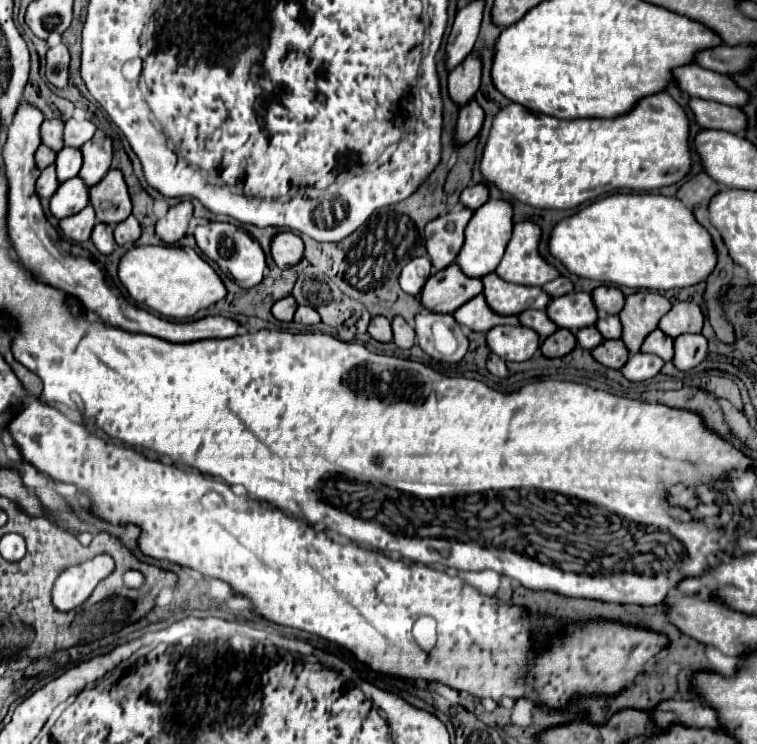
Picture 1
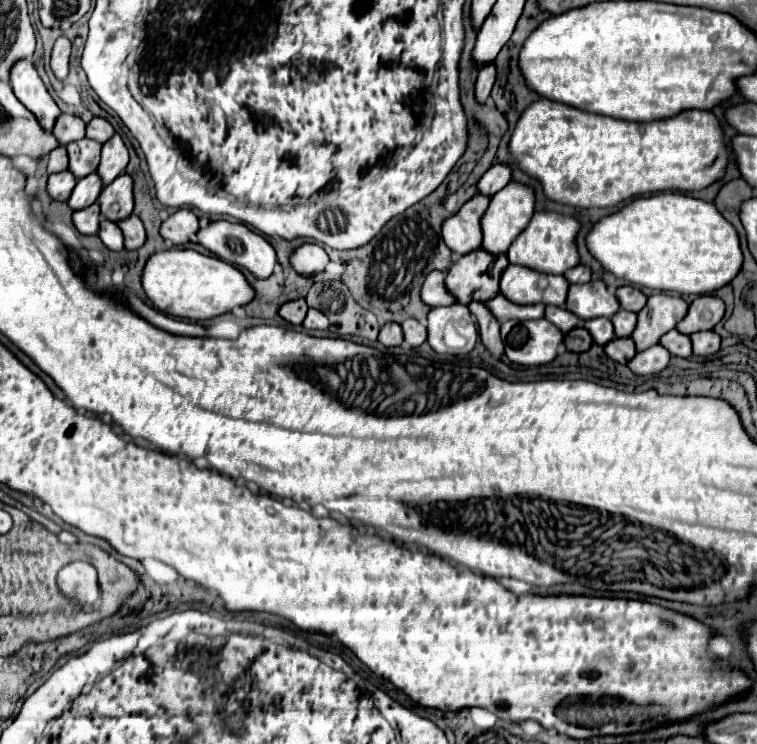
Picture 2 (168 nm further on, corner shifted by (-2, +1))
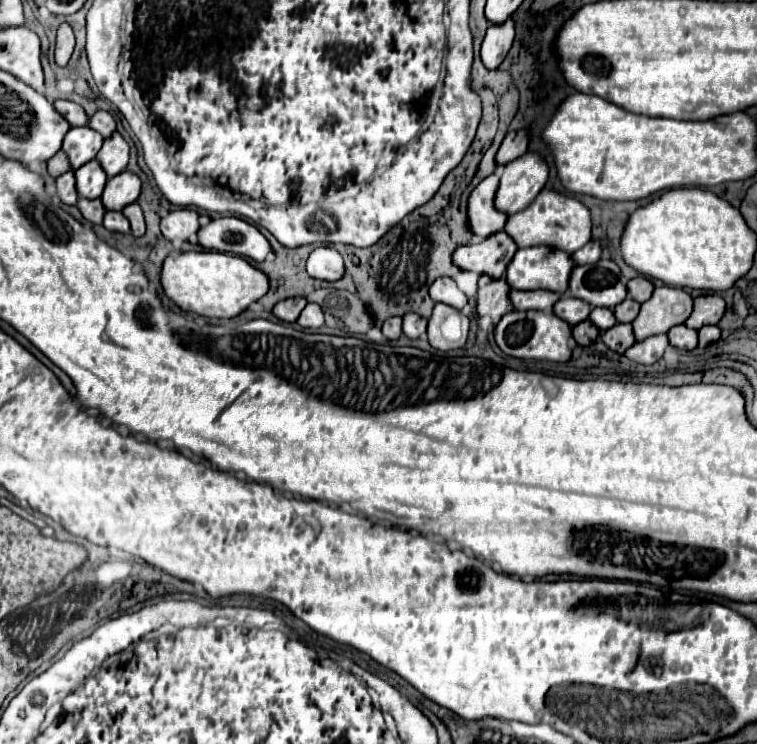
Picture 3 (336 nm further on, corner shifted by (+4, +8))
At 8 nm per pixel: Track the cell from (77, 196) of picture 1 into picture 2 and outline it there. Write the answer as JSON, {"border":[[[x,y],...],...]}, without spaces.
{"border":[[[96,172],[88,174],[88,176],[78,180],[78,184],[76,184],[76,188],[74,188],[74,192],[72,192],[70,200],[68,200],[68,206],[72,210],[82,210],[82,208],[94,204],[98,200],[100,192],[102,192],[100,176]]]}

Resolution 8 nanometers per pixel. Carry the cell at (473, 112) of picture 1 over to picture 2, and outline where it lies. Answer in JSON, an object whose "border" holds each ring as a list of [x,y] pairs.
{"border":[[[492,62],[492,64],[484,66],[480,70],[480,74],[478,74],[478,80],[476,80],[476,98],[478,98],[478,102],[486,102],[488,100],[494,82],[496,82],[496,66]]]}

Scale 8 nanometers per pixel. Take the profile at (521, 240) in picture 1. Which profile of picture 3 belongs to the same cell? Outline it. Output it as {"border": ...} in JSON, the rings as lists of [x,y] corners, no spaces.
{"border":[[[544,189],[538,193],[538,197],[520,213],[508,217],[504,231],[514,239],[518,247],[540,247],[548,245],[552,249],[564,251],[572,255],[580,247],[584,247],[590,241],[590,211],[576,199],[560,195],[556,191]]]}

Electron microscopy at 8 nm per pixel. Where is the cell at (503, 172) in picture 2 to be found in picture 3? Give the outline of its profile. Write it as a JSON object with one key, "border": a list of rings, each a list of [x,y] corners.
{"border":[[[512,131],[504,137],[498,153],[496,153],[496,167],[502,167],[506,163],[510,163],[512,159],[518,159],[526,153],[528,147],[528,135],[526,131]]]}

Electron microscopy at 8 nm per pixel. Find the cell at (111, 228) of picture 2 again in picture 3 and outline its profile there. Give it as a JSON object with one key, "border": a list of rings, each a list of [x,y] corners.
{"border":[[[106,211],[102,225],[104,225],[108,231],[112,231],[112,233],[122,233],[122,235],[126,235],[126,233],[130,231],[130,225],[128,225],[126,217],[124,217],[122,213],[118,213],[118,211]]]}

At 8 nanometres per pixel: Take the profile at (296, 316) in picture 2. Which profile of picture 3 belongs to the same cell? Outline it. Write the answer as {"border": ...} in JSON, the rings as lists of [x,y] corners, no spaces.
{"border":[[[290,297],[290,299],[284,299],[284,301],[276,303],[274,315],[276,315],[278,319],[286,321],[286,323],[294,323],[294,321],[300,317],[302,309],[306,307],[306,303],[308,303],[306,297]]]}

